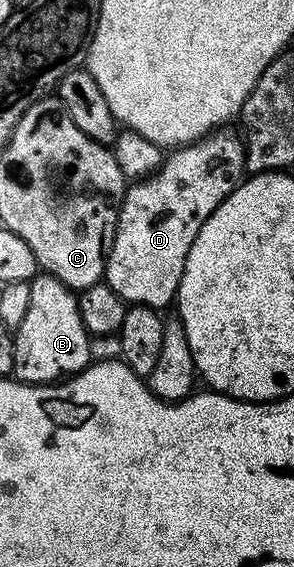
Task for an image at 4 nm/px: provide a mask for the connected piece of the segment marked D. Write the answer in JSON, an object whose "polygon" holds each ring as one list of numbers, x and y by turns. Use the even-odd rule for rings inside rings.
{"polygon":[[218,129,196,143,170,150,160,171,126,190,104,277,126,304,162,309,176,300,187,253,203,221,246,174,244,142,227,132]]}

